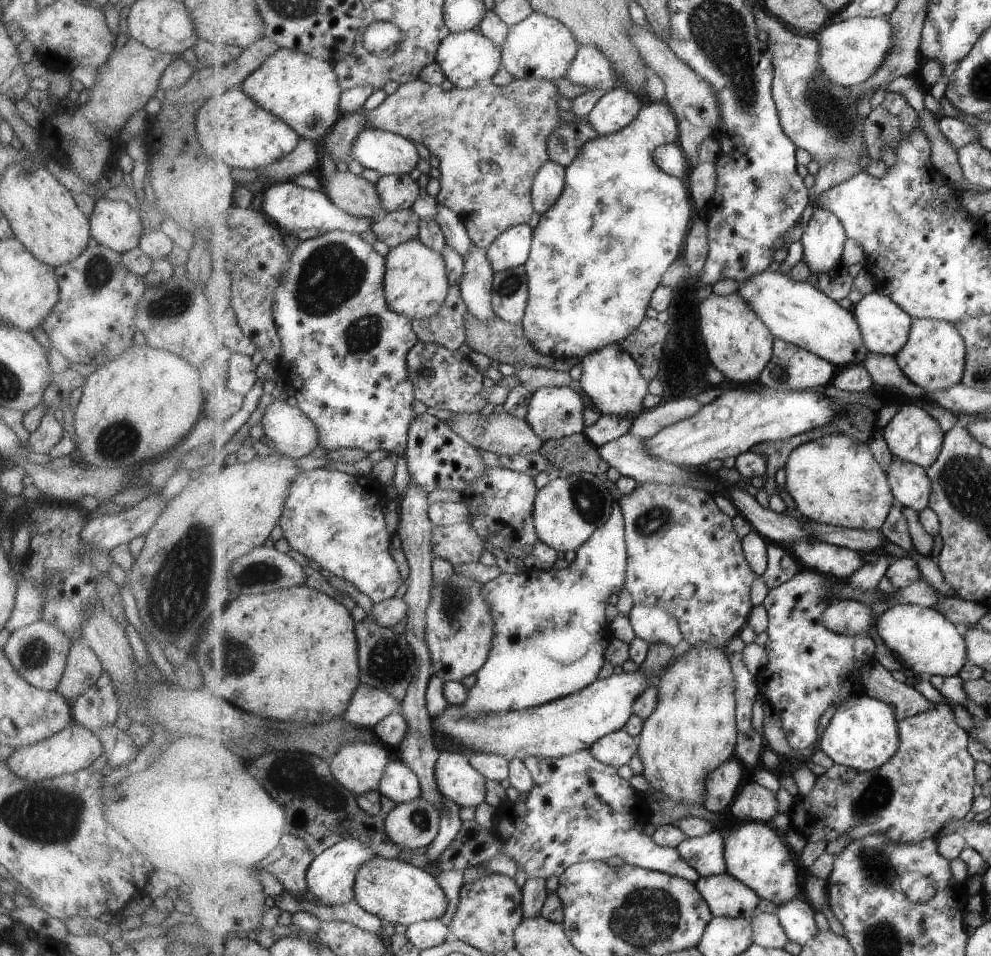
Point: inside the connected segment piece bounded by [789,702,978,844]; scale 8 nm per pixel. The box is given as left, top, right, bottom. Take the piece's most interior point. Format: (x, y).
(931, 780)

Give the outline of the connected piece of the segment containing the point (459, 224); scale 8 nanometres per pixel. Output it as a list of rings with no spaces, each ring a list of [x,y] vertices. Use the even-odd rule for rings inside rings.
[[[438,204],[438,218],[436,220],[443,229],[447,244],[451,245],[461,256],[465,256],[474,247],[467,227],[455,211]]]

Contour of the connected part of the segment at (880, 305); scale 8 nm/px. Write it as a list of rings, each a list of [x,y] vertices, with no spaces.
[[[878,290],[864,297],[855,304],[855,318],[864,336],[865,344],[871,353],[880,355],[899,354],[909,340],[912,324],[915,320],[902,306],[899,306],[890,296],[881,294]]]

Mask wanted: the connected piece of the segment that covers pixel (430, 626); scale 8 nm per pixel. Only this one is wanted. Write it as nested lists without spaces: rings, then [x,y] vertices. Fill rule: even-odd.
[[[459,571],[457,574],[453,572],[447,582],[434,584],[426,616],[426,641],[432,654],[434,674],[445,682],[460,681],[471,674],[476,675],[488,661],[496,633],[496,620],[491,603],[482,592],[485,585],[468,575],[462,576]]]

